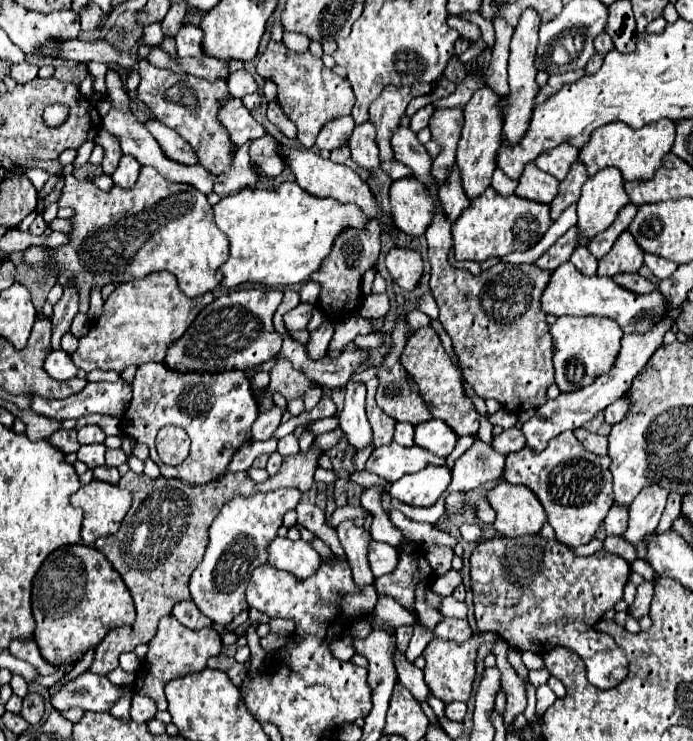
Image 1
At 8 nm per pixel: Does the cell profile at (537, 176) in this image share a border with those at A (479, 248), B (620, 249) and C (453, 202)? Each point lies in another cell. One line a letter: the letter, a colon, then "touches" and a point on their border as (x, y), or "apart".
A: touches (531, 199)
B: apart
C: apart

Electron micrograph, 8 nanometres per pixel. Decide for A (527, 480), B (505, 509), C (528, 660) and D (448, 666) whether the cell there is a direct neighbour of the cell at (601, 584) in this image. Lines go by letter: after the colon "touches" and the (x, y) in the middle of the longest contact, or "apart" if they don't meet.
A: touches (564, 544)
B: touches (519, 535)
C: touches (533, 652)
D: touches (489, 631)

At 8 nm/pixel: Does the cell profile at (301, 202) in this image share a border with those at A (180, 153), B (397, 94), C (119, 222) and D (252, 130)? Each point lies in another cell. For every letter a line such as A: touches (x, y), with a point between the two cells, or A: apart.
A: apart
B: apart
C: touches (228, 244)
D: apart

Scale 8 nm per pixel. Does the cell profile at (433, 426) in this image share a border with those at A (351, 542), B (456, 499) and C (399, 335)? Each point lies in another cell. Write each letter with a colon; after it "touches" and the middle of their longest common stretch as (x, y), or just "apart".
A: apart
B: apart
C: touches (423, 422)

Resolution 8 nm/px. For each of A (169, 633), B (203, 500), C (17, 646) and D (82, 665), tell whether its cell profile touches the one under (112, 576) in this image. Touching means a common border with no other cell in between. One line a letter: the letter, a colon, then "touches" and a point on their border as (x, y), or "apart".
A: apart
B: touches (127, 589)
C: touches (42, 655)
D: touches (84, 653)

